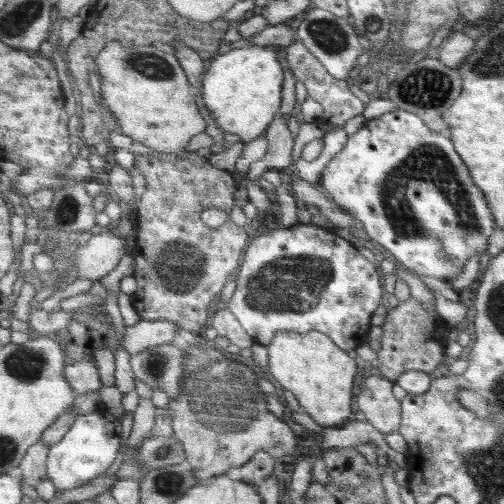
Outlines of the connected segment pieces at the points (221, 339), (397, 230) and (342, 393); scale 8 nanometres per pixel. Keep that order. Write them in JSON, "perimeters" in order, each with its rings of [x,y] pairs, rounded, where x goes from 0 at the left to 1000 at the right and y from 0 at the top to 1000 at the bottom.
{"perimeters":[[[[438,607],[421,631],[417,647],[433,661],[427,673],[433,692],[448,692],[458,685],[498,690],[508,679],[484,657],[464,623],[448,607]]],[[[788,214],[728,238],[643,331],[637,357],[637,375],[708,435],[728,472],[746,476],[782,508],[788,524],[829,548],[873,556],[909,552],[925,520],[966,494],[970,468],[980,460],[980,421],[964,405],[960,381],[940,369],[925,325],[901,302],[897,278],[881,262],[859,260],[815,220]]],[[[563,655],[550,661],[538,685],[528,688],[534,702],[534,746],[546,758],[554,758],[571,778],[577,778],[585,794],[595,800],[595,806],[627,839],[641,847],[659,847],[659,841],[679,841],[679,833],[687,833],[698,821],[698,770],[702,770],[702,750],[706,750],[706,738],[710,738],[710,722],[683,694],[665,687],[647,663],[627,655],[619,655],[611,663]]]]}

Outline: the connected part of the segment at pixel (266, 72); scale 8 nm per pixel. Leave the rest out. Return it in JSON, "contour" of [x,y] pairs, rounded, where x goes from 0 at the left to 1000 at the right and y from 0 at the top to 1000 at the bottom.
{"contour":[[[496,89],[458,97],[417,119],[417,135],[401,159],[405,210],[448,262],[472,266],[488,286],[520,270],[560,214],[563,139],[548,99],[526,91]]]}

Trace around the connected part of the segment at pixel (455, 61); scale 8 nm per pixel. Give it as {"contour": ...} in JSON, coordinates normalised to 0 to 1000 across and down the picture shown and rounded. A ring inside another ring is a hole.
{"contour":[[[899,58],[877,87],[857,105],[883,131],[905,137],[919,127],[929,103],[937,103],[944,83],[929,75],[913,58]]]}

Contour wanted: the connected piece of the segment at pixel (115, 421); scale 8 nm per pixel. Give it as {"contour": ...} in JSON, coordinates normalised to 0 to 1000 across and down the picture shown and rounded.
{"contour":[[[206,800],[194,802],[192,812],[181,821],[155,823],[123,873],[99,887],[91,917],[91,948],[99,950],[113,968],[129,974],[163,964],[167,956],[183,954],[190,944],[198,946],[210,929],[218,929],[218,921],[230,913],[238,897],[240,831],[218,821]]]}

